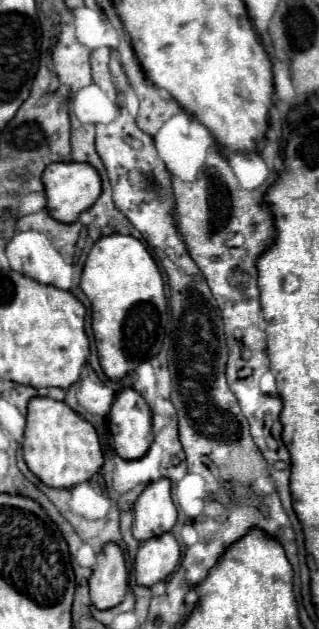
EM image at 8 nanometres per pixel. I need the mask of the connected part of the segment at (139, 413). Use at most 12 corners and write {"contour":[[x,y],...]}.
{"contour":[[124,388],[108,426],[116,454],[138,460],[152,444],[152,414]]}

